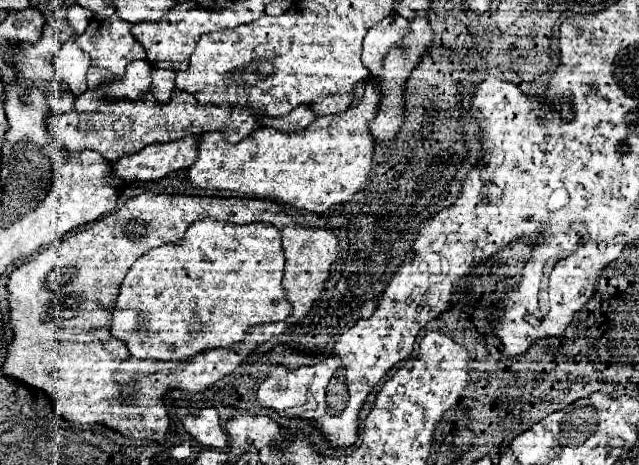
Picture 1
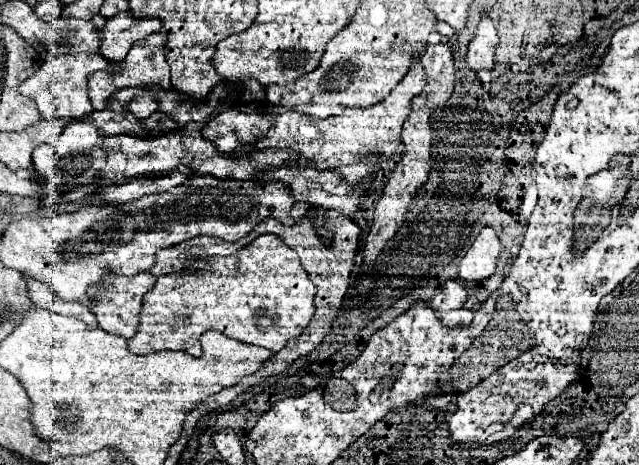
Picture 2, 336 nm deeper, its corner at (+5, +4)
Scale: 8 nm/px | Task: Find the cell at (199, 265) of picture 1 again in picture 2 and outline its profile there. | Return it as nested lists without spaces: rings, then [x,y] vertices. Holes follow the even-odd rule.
[[[260,235],[244,249],[226,255],[226,257],[208,257],[198,259],[192,269],[168,273],[158,277],[148,297],[144,297],[142,313],[140,313],[140,329],[136,337],[128,341],[128,349],[134,355],[148,355],[152,351],[172,349],[172,351],[188,351],[194,357],[202,355],[200,337],[206,331],[220,331],[222,335],[236,339],[240,343],[258,345],[270,351],[280,351],[290,339],[296,339],[308,327],[314,315],[314,295],[316,287],[312,285],[308,273],[302,269],[294,249],[284,245],[276,235]]]

